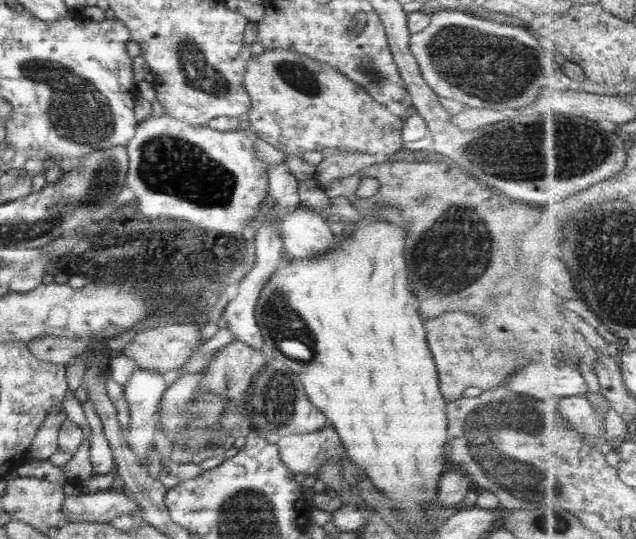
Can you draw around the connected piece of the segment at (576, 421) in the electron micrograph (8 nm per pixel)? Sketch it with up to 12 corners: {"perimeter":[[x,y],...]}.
{"perimeter":[[584,396],[554,400],[582,434],[604,435],[604,414]]}

